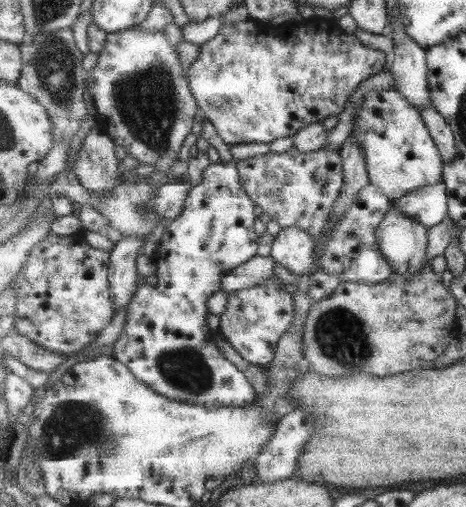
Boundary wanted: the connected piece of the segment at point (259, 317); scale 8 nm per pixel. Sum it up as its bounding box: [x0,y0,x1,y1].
[220,278,295,366]

